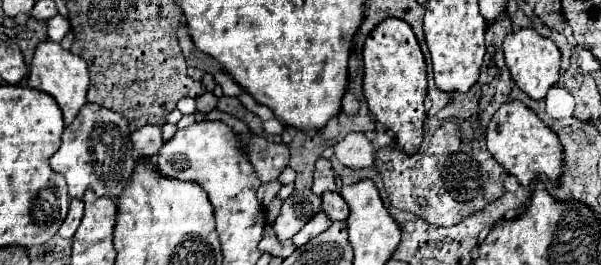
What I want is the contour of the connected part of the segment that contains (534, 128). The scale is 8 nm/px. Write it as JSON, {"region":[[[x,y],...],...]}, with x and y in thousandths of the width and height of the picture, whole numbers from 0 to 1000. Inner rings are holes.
{"region":[[[842,385],[822,438],[809,498],[812,574],[825,596],[832,626],[839,626],[852,664],[862,672],[869,702],[885,694],[895,657],[905,657],[918,694],[925,694],[938,657],[938,574],[925,498],[912,491],[885,415],[875,415],[869,385]]]}

